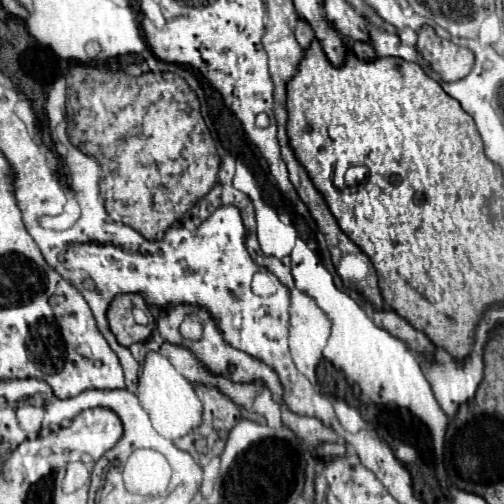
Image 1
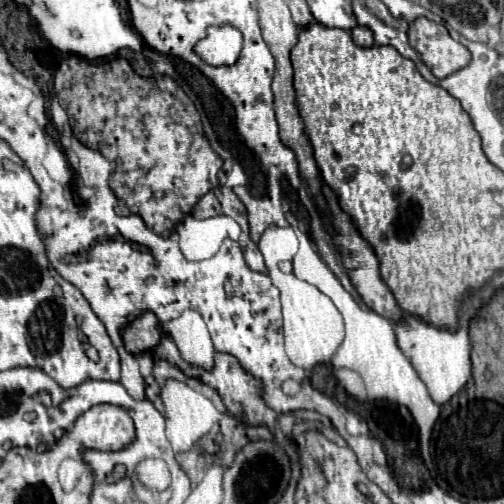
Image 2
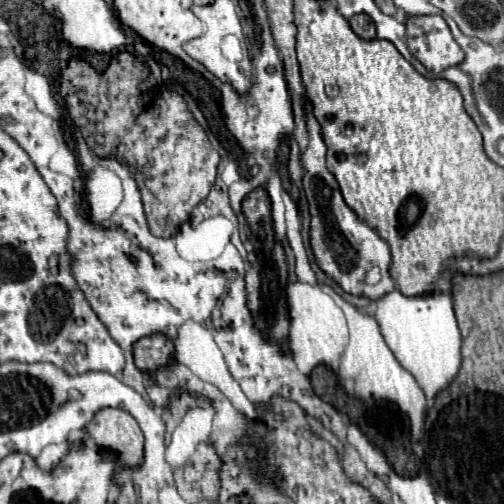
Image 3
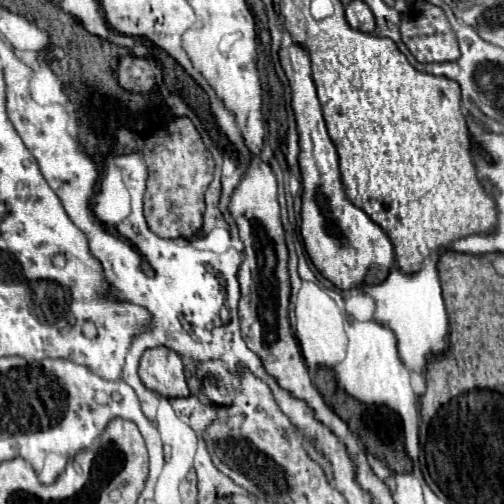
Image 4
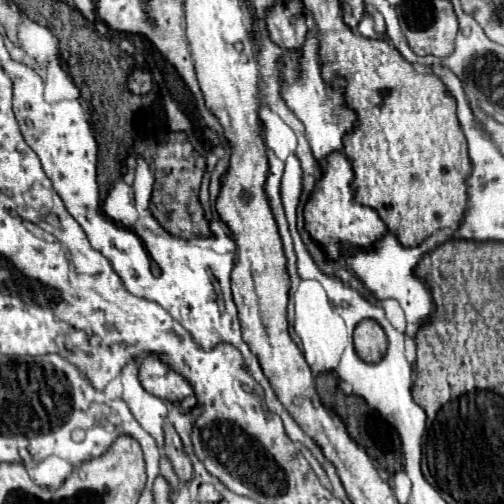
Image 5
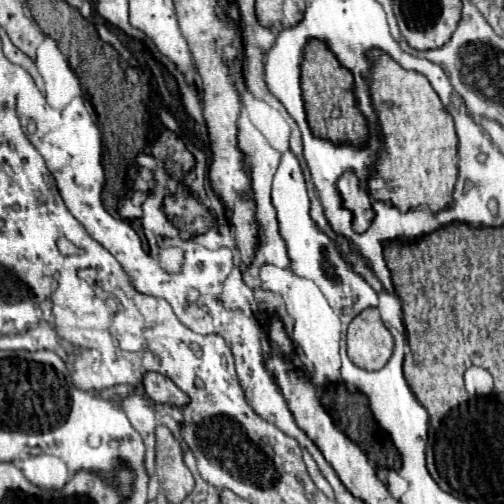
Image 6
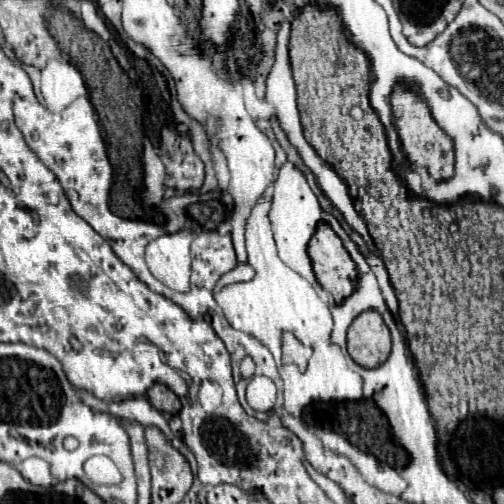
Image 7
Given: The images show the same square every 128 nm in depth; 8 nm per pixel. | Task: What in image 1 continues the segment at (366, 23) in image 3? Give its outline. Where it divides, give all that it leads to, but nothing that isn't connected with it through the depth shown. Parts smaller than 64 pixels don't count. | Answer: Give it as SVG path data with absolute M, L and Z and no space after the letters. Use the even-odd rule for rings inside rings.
M352 42L352 52L356 54L358 60L364 60L364 62L376 60L376 52L374 52L372 44L356 44L356 42Z

